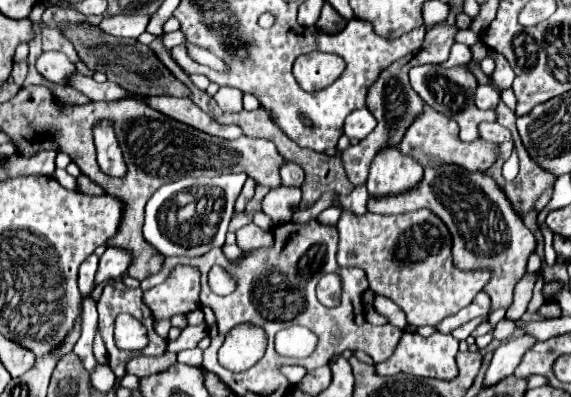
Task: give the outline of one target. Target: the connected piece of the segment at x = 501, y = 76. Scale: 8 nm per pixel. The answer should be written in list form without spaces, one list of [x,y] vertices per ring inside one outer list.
[[[488,50],[488,56],[490,56],[490,58],[496,62],[496,70],[494,70],[494,74],[492,74],[494,84],[496,84],[500,90],[502,90],[502,88],[512,86],[514,72],[512,72],[512,68],[510,68],[508,60],[506,60],[502,54],[498,54],[496,50]]]

